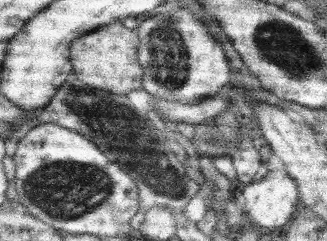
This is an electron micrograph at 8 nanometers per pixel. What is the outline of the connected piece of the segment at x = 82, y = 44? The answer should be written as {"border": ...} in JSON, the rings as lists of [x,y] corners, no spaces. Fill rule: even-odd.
{"border":[[[120,21],[99,26],[70,44],[70,62],[74,66],[74,74],[78,76],[78,80],[86,82],[92,88],[114,94],[128,94],[142,84],[142,65],[136,52],[138,45],[138,33],[135,29],[122,26]]]}

